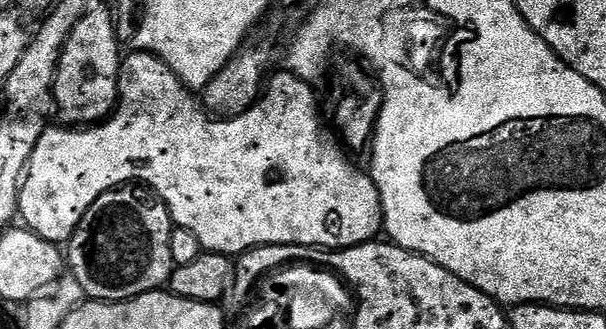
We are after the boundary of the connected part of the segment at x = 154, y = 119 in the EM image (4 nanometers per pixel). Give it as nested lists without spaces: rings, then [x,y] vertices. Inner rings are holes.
[[[132,50],[132,55],[122,60],[119,69],[119,98],[117,106],[101,123],[84,126],[82,129],[68,129],[63,125],[51,125],[44,131],[33,149],[32,157],[27,163],[26,172],[22,177],[19,188],[18,218],[31,235],[40,235],[45,241],[56,245],[66,244],[77,229],[81,217],[97,201],[99,195],[111,191],[114,187],[122,187],[132,181],[146,185],[162,199],[169,209],[171,222],[176,228],[183,228],[193,233],[200,243],[202,250],[207,253],[218,253],[238,257],[245,251],[253,251],[256,247],[269,247],[272,245],[290,245],[292,247],[314,247],[316,249],[342,249],[345,247],[358,247],[361,243],[370,243],[376,238],[378,231],[384,230],[383,203],[379,200],[379,190],[375,188],[375,181],[366,170],[358,171],[347,160],[348,152],[337,142],[336,136],[323,128],[319,120],[319,103],[315,100],[315,91],[308,80],[294,74],[270,76],[265,90],[259,100],[245,113],[233,115],[230,119],[212,118],[206,107],[197,98],[196,92],[185,87],[182,81],[161,61],[156,55],[148,51]]]

